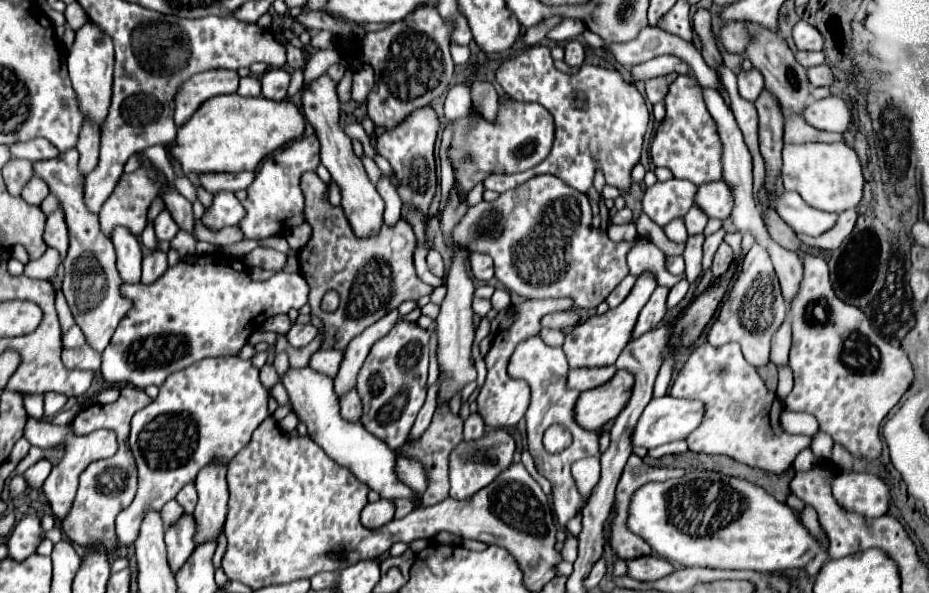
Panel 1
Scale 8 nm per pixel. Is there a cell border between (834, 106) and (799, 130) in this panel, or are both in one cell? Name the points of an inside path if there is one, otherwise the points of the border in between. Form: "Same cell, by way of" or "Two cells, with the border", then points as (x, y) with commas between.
Two cells, with the border (803, 115), (804, 120), (806, 120), (808, 124), (814, 126), (814, 128), (819, 128), (820, 130), (828, 132), (845, 133)

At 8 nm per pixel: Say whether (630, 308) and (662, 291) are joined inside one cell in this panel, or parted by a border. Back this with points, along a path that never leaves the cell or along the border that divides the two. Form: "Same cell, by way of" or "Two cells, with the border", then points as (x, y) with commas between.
Two cells, with the border (631, 341), (631, 335), (638, 316), (659, 285)

